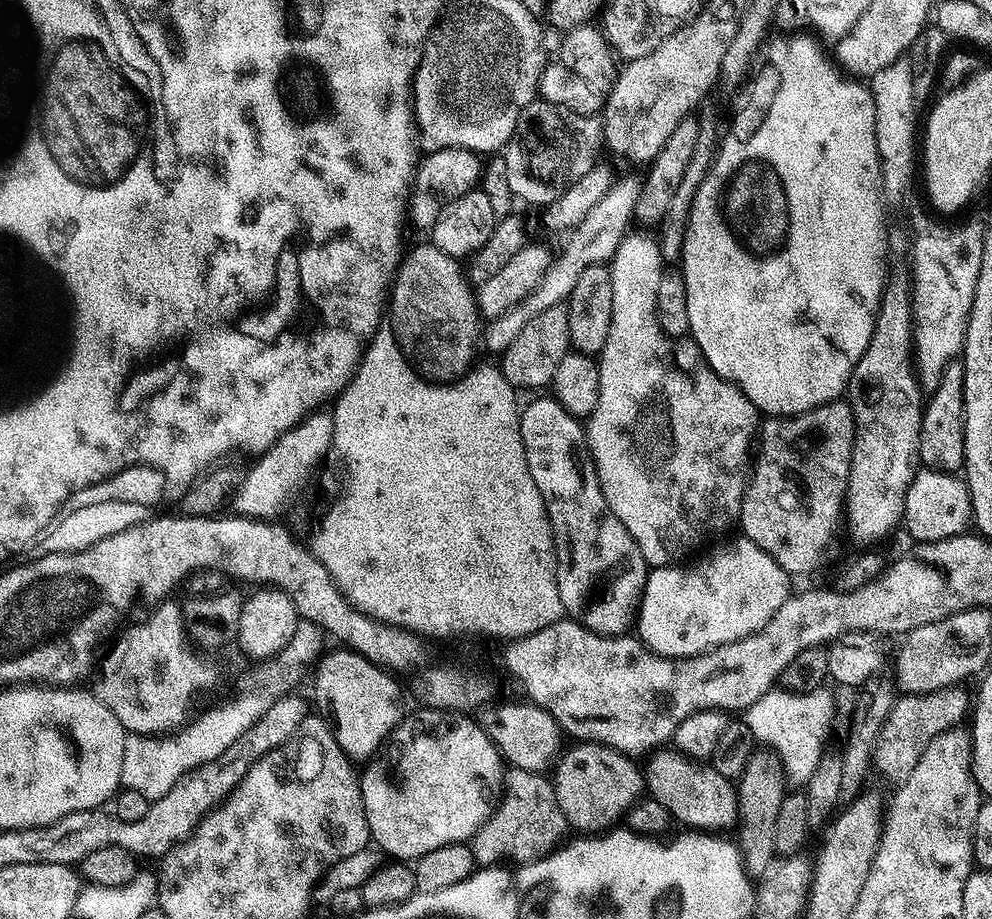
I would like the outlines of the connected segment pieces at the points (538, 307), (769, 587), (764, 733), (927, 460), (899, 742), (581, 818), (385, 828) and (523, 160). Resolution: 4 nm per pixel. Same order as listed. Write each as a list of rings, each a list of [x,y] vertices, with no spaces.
[[[621,175],[612,183],[605,196],[586,213],[586,218],[582,218],[582,222],[578,222],[578,226],[574,226],[567,233],[568,241],[564,244],[564,253],[555,257],[538,287],[525,300],[506,310],[506,314],[491,317],[487,321],[482,332],[482,344],[485,349],[488,347],[490,351],[496,352],[495,354],[507,352],[510,342],[514,342],[514,338],[522,334],[522,326],[526,326],[530,318],[567,301],[578,278],[588,267],[595,264],[607,265],[611,262],[618,246],[625,236],[629,235],[631,228],[628,227],[633,227],[641,183],[639,175]]]
[[[746,538],[739,539],[728,540],[725,544],[718,545],[713,552],[706,553],[701,560],[693,559],[688,562],[693,564],[652,568],[649,571],[634,621],[640,643],[645,644],[651,652],[657,652],[659,656],[677,660],[683,656],[697,656],[707,652],[721,642],[746,638],[762,630],[762,626],[766,626],[766,622],[774,618],[778,606],[782,606],[782,602],[789,598],[789,573],[784,572],[782,566],[778,566],[778,562],[774,562],[774,558],[766,554],[766,550]]]
[[[821,686],[812,692],[773,690],[758,698],[758,702],[743,713],[742,719],[750,726],[757,745],[776,753],[782,775],[789,785],[807,785],[810,774],[814,774],[820,764],[824,752],[822,744],[832,714],[832,696],[826,689]]]
[[[957,358],[946,366],[938,386],[927,397],[920,417],[918,460],[925,469],[959,473],[964,467],[964,361]]]
[[[953,686],[934,690],[933,692],[917,692],[901,695],[894,703],[880,733],[876,735],[876,745],[872,750],[871,767],[892,786],[898,786],[906,778],[910,778],[910,770],[918,766],[918,758],[922,758],[922,750],[930,746],[930,742],[938,734],[948,728],[955,728],[960,720],[969,715],[970,696],[963,692],[963,687]]]
[[[591,742],[573,743],[573,748],[563,753],[554,765],[554,783],[556,785],[556,797],[558,806],[562,806],[562,814],[566,814],[569,829],[580,834],[603,834],[613,826],[619,825],[624,816],[624,811],[639,798],[640,792],[645,791],[644,774],[639,764],[633,757],[626,756],[622,752],[615,752],[605,744]]]
[[[420,706],[417,712],[412,712],[403,717],[400,723],[396,725],[396,729],[392,731],[386,743],[383,745],[382,751],[371,757],[363,765],[362,771],[359,773],[360,789],[362,790],[362,806],[366,810],[366,822],[368,823],[368,835],[371,843],[385,857],[391,858],[396,862],[414,862],[418,858],[422,858],[422,854],[426,854],[430,850],[438,850],[438,846],[446,846],[447,844],[463,844],[471,841],[472,835],[479,830],[485,822],[488,821],[490,815],[490,803],[492,792],[499,793],[504,786],[504,774],[506,771],[506,761],[501,756],[500,751],[496,749],[496,744],[488,736],[487,731],[483,727],[472,721],[473,717],[468,714],[453,714],[447,710],[439,708],[430,708]]]
[[[543,98],[533,100],[530,106],[526,106],[526,110],[522,110],[518,126],[514,126],[514,134],[502,152],[506,162],[506,178],[510,181],[513,197],[517,201],[525,200],[528,204],[539,206],[554,203],[570,185],[582,178],[582,174],[586,174],[586,170],[598,163],[601,159],[600,148],[602,152],[604,147],[604,126],[599,115],[578,114]]]

